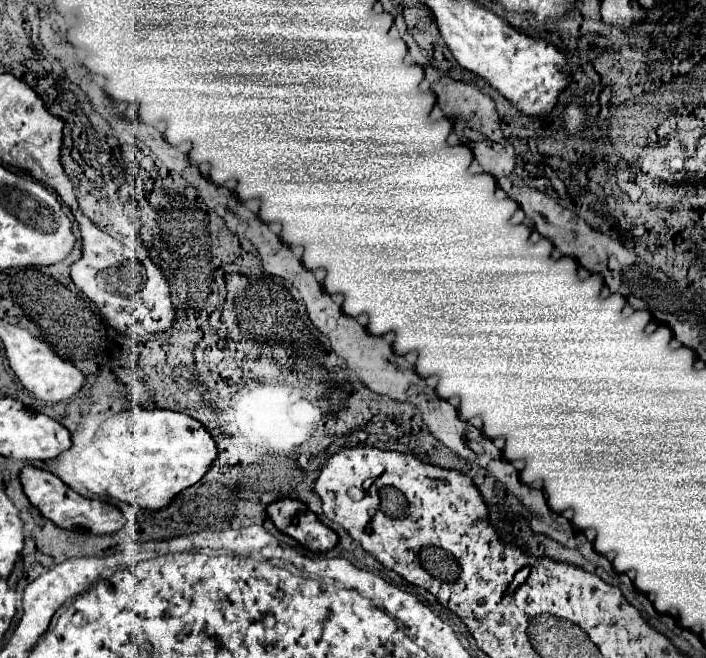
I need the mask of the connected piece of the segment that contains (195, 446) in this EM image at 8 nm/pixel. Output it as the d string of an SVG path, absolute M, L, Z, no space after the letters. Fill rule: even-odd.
M133 405L131 409L125 409L109 419L105 419L99 425L91 445L85 447L75 461L75 475L95 495L107 495L111 499L127 501L133 507L161 509L177 493L181 493L189 485L197 483L209 471L215 457L217 457L215 441L197 419L193 419L181 411L141 409L141 407Z

